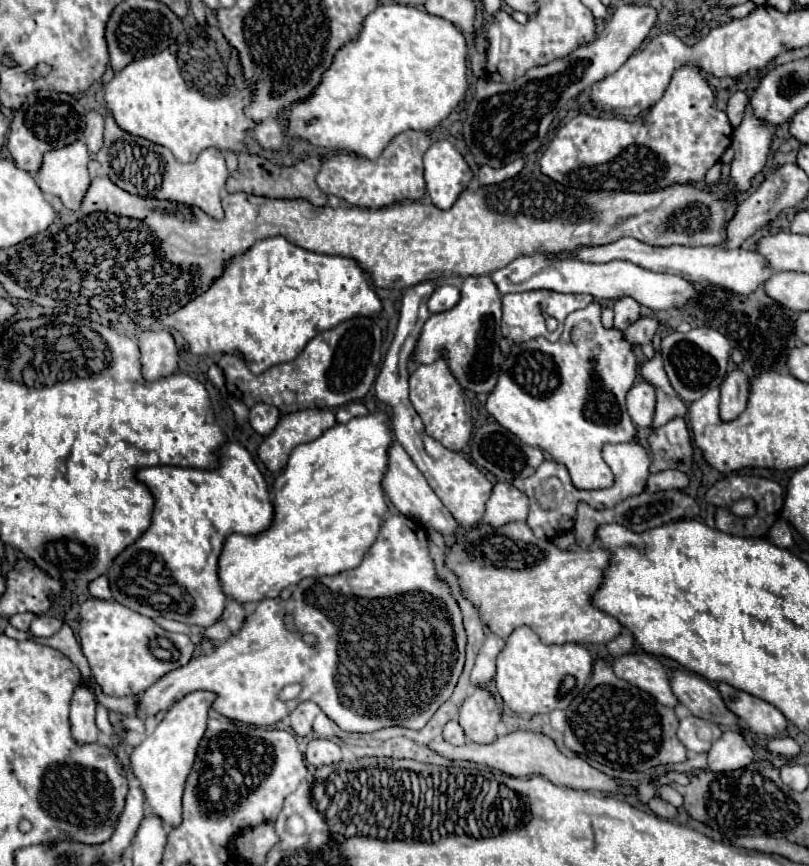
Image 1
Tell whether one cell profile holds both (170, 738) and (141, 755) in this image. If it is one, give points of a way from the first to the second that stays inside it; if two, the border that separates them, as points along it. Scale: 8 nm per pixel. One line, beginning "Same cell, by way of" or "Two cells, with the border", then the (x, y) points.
Same cell, by way of (144, 750)

